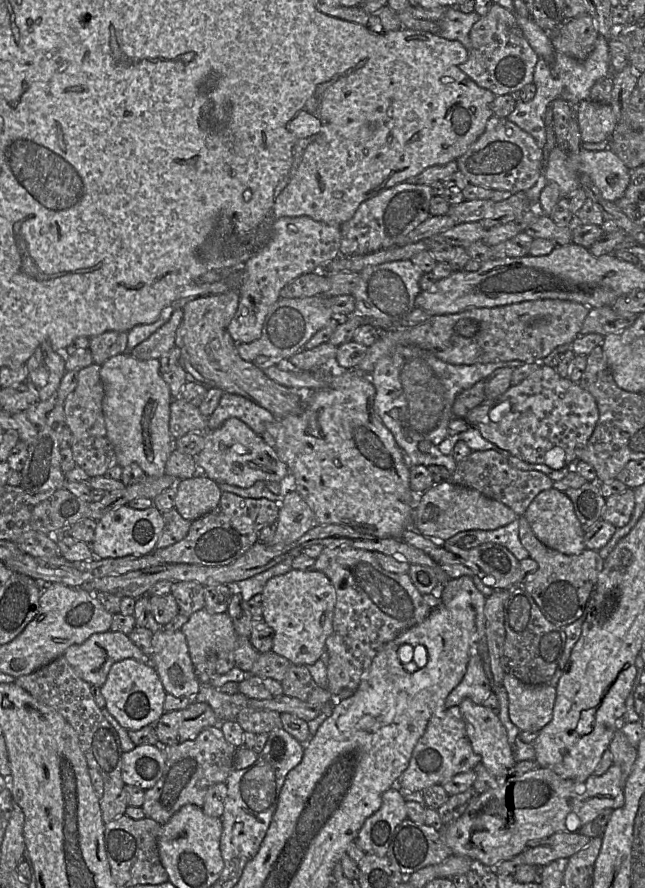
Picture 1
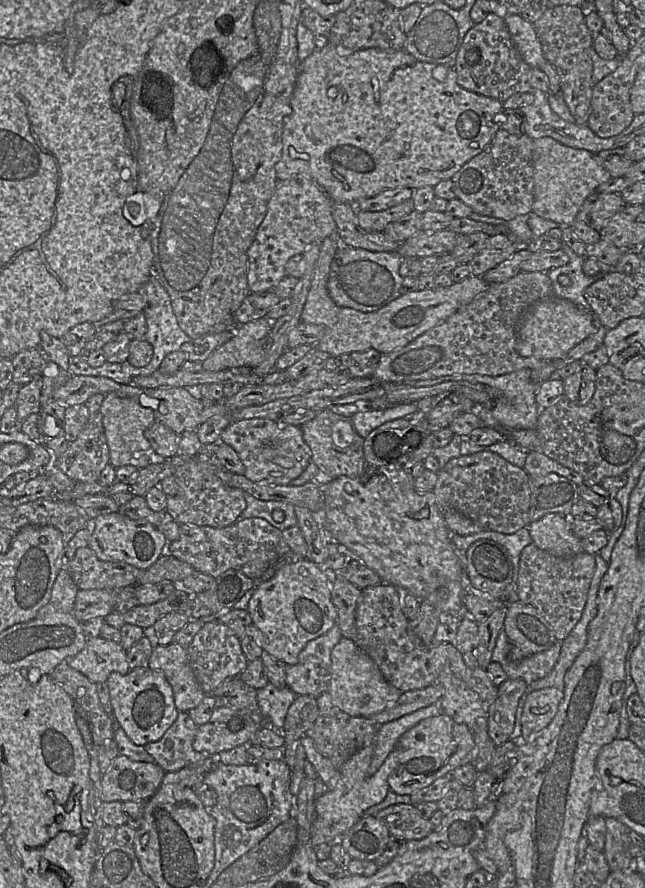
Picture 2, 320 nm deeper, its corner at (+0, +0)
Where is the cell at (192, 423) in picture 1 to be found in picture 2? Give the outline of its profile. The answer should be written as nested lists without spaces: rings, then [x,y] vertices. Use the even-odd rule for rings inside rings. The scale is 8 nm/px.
[[[251,418],[233,421],[221,433],[221,443],[231,446],[239,455],[244,467],[244,476],[258,484],[289,485],[311,462],[311,450],[303,439],[300,427],[279,422],[277,419]]]

